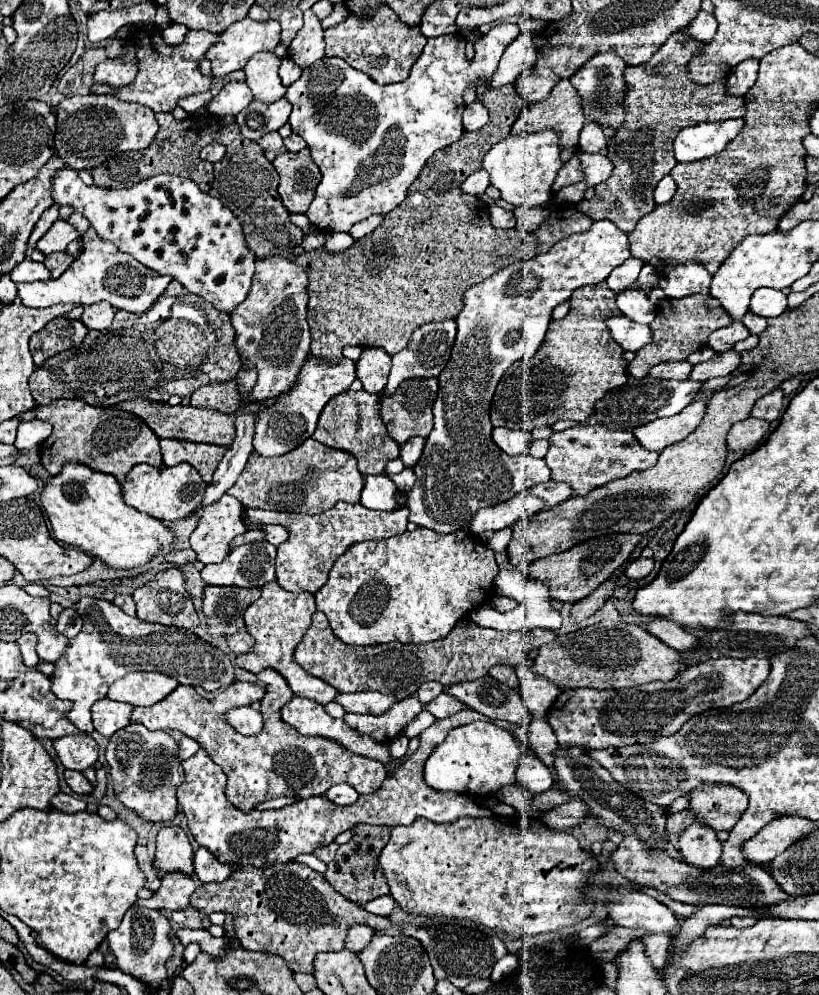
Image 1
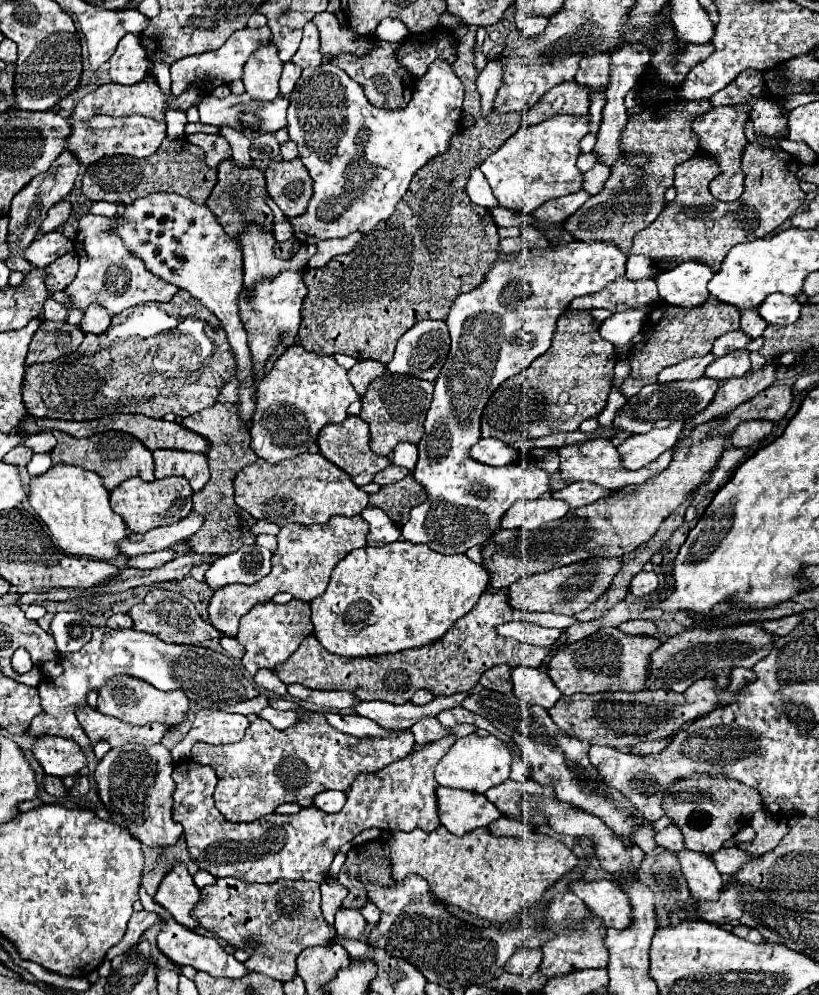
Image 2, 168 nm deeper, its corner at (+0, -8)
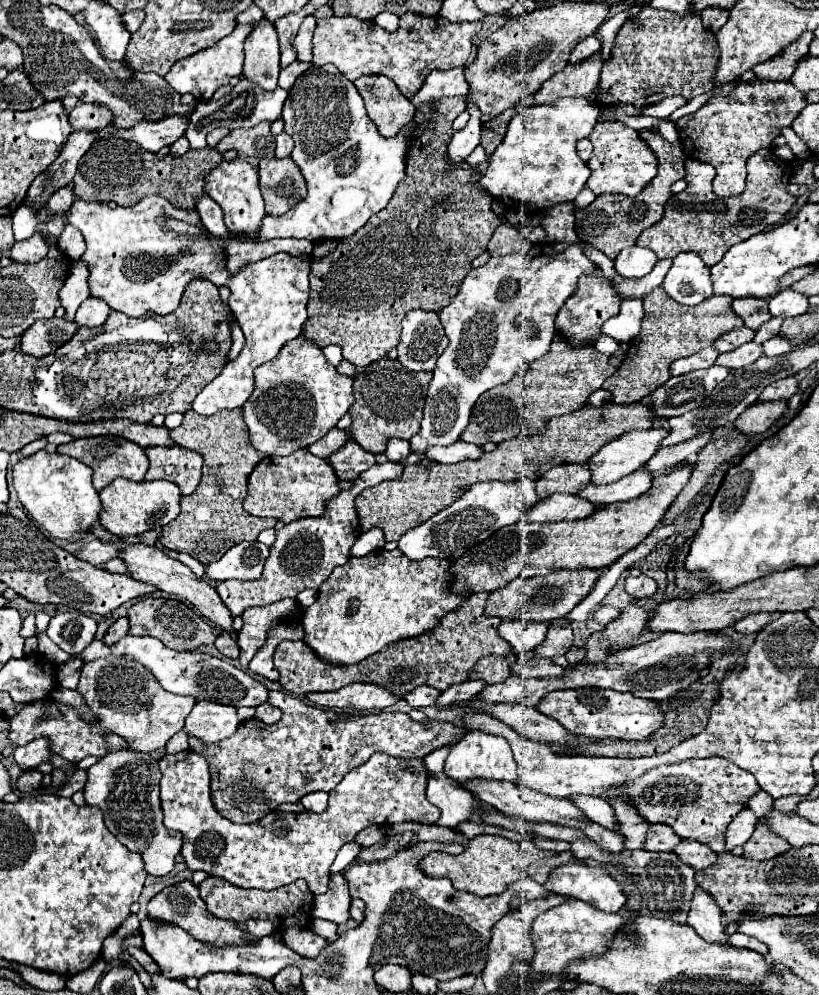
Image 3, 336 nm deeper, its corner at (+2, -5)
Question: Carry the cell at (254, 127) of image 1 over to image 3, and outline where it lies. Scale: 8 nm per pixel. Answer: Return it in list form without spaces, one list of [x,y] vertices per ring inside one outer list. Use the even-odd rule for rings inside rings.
[[[241,78],[237,86],[233,86],[231,94],[227,94],[225,98],[221,100],[207,100],[207,102],[199,102],[199,106],[195,108],[195,114],[189,116],[189,128],[187,128],[187,140],[191,144],[191,148],[203,148],[203,142],[205,142],[205,136],[207,132],[215,130],[215,128],[229,128],[229,130],[235,130],[235,128],[251,128],[251,126],[257,126],[259,122],[267,120],[267,122],[275,122],[281,118],[281,108],[283,108],[283,102],[287,98],[287,90],[283,88],[275,88],[271,92],[263,90],[261,86],[257,86],[253,80],[249,78]]]

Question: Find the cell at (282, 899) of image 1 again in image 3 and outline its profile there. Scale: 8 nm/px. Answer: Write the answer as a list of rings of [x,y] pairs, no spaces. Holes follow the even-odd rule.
[[[209,876],[199,884],[199,892],[201,898],[207,904],[207,910],[217,916],[217,918],[225,918],[225,920],[235,920],[235,922],[247,922],[251,918],[263,918],[263,920],[271,920],[275,924],[275,930],[281,932],[289,926],[299,926],[299,928],[307,928],[311,922],[311,906],[313,906],[313,894],[307,890],[307,884],[303,880],[297,880],[293,884],[281,886],[277,890],[245,890],[245,888],[235,888],[229,882]]]

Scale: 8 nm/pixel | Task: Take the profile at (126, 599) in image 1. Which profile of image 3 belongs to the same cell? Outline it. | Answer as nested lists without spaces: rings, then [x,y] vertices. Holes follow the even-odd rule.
[[[119,618],[119,620],[107,630],[103,642],[105,642],[107,646],[111,646],[111,644],[115,644],[119,638],[123,638],[123,636],[127,636],[127,634],[129,634],[129,620],[127,620],[127,618]]]

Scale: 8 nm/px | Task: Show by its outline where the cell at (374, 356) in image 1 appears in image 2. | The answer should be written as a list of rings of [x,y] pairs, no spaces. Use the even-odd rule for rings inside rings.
[[[361,359],[353,365],[353,369],[349,369],[349,381],[351,381],[353,389],[359,393],[359,397],[363,397],[369,389],[369,383],[375,381],[377,377],[381,377],[383,373],[385,373],[385,365],[381,361]]]

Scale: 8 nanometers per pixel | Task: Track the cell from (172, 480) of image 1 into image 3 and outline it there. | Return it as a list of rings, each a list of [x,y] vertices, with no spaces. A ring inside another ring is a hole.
[[[117,478],[99,492],[99,498],[101,498],[101,506],[103,506],[101,514],[99,514],[99,522],[107,532],[111,532],[119,538],[137,536],[137,534],[143,534],[157,526],[165,526],[181,512],[181,508],[179,508],[181,492],[175,484],[171,484],[167,480],[131,482],[125,478]]]

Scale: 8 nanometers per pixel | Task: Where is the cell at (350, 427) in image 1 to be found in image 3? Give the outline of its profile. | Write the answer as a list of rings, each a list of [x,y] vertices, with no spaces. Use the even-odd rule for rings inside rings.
[[[347,440],[347,446],[339,450],[339,454],[331,454],[329,464],[333,466],[339,480],[353,482],[361,472],[371,468],[375,464],[375,456],[371,452],[365,452],[355,440]]]

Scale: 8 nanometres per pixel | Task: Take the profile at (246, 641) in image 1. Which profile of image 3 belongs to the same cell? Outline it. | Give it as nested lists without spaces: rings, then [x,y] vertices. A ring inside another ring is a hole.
[[[221,632],[221,634],[217,636],[215,646],[217,646],[217,650],[219,650],[223,656],[227,656],[227,658],[237,658],[237,656],[239,656],[239,646],[237,646],[235,638],[229,636],[227,632]]]

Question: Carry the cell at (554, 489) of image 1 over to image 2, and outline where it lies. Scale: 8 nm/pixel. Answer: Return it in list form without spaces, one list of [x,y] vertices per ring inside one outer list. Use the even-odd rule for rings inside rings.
[[[573,483],[573,485],[567,485],[565,489],[561,491],[551,491],[547,497],[555,497],[555,499],[563,499],[569,503],[571,509],[577,509],[577,507],[583,507],[583,505],[589,505],[601,497],[607,497],[611,491],[605,491],[601,489],[599,485],[593,485],[593,483]]]

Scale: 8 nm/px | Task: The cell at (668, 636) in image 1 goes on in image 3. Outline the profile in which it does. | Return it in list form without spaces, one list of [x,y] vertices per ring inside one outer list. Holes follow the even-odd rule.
[[[599,606],[595,612],[593,612],[593,620],[599,622],[599,624],[607,624],[611,620],[615,620],[619,616],[619,610],[611,608],[611,606]]]

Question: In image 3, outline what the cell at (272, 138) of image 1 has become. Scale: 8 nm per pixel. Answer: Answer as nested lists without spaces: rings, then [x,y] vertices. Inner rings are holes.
[[[259,122],[249,130],[233,130],[219,142],[217,150],[237,150],[239,154],[259,158],[275,156],[275,136],[271,134],[271,122]]]

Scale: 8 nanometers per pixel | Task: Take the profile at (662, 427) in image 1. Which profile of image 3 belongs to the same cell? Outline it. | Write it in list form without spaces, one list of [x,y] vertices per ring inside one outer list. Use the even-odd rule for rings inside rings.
[[[651,428],[651,430],[633,430],[621,434],[601,446],[589,462],[587,468],[591,472],[593,484],[609,484],[617,478],[623,478],[637,468],[641,468],[659,448],[659,442],[667,436],[665,428]]]

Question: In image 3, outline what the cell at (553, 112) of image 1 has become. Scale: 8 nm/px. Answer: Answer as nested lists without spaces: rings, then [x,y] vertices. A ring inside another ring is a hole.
[[[601,50],[583,62],[567,64],[561,72],[543,82],[543,86],[533,96],[535,104],[553,102],[563,96],[571,98],[591,98],[595,88],[599,86],[599,74],[603,68]]]

